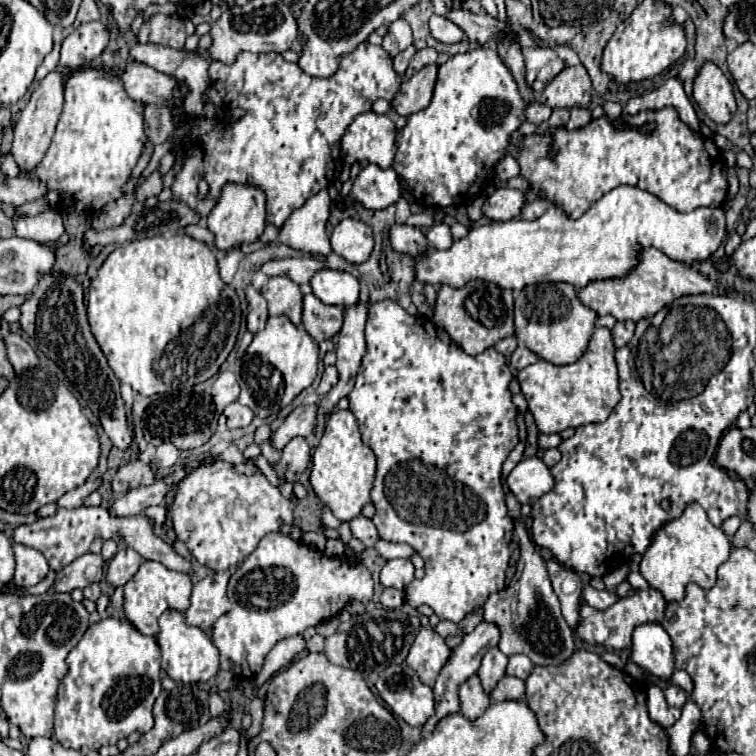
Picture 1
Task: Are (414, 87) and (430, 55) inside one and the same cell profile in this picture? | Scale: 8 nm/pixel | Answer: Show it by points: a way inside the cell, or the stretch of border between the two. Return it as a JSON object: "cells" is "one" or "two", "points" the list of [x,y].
{"cells":"two","points":[[403,80],[409,79],[411,76],[414,76],[417,72],[419,72],[419,70],[425,68],[425,66],[430,66],[431,64],[438,63]]}

